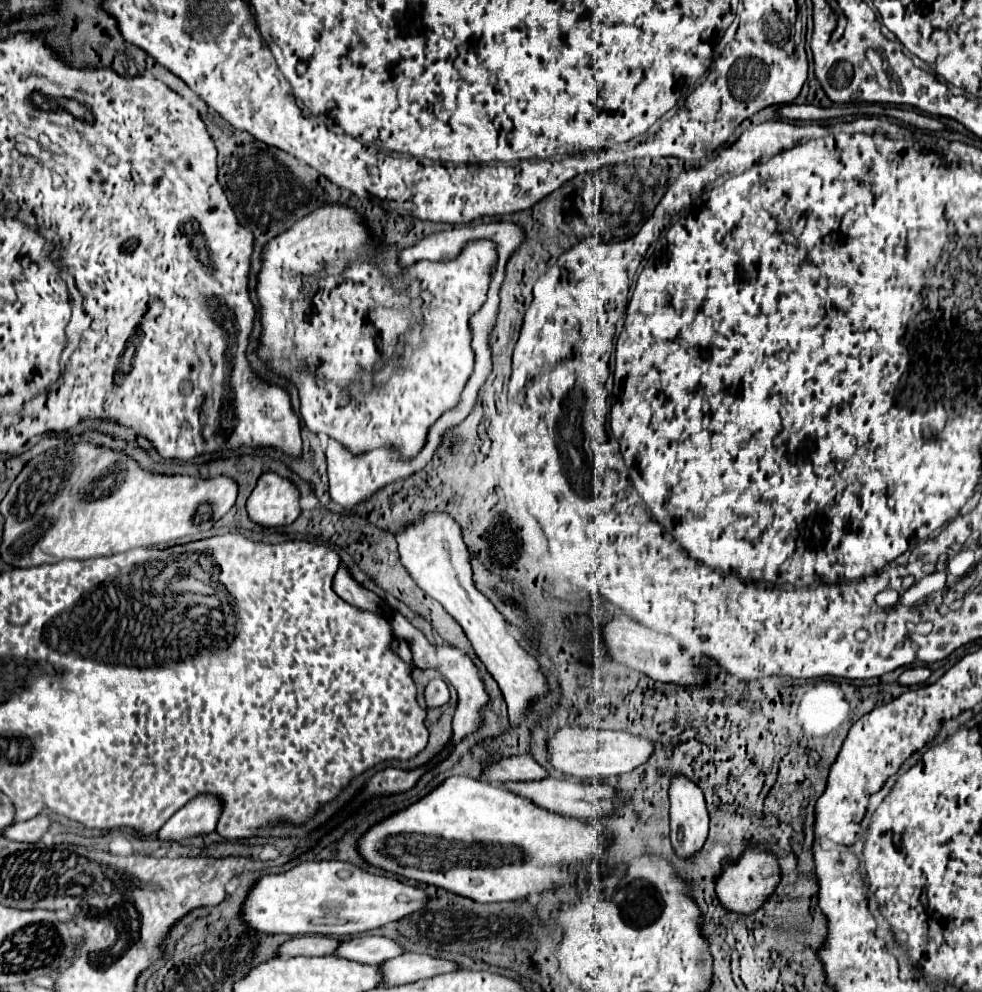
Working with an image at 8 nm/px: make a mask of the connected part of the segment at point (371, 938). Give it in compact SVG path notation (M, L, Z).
M362 935L362 937L352 937L350 941L344 941L338 947L338 955L350 961L360 961L360 963L370 963L370 965L380 965L388 959L394 959L398 955L404 955L404 947L388 937L380 935Z

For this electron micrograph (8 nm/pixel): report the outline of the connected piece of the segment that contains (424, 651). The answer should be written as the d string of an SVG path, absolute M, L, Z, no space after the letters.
M394 613L392 615L392 625L394 625L394 635L396 637L408 637L412 639L412 661L418 661L418 667L420 669L440 669L442 675L446 675L446 679L458 689L458 709L454 713L454 735L456 735L456 743L462 741L464 737L476 733L480 727L482 727L482 709L486 707L488 703L488 693L482 685L482 679L480 679L480 673L478 673L478 667L474 665L474 661L470 659L468 653L464 653L462 649L458 647L448 647L448 645L442 645L442 647L436 647L436 645L430 645L426 641L426 637L412 627L412 623L400 615L400 613Z

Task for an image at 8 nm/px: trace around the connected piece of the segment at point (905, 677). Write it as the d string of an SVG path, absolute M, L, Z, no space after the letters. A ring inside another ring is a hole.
M912 667L912 669L906 669L902 675L900 675L900 683L902 685L918 685L918 683L924 683L928 677L932 675L932 671L928 667Z

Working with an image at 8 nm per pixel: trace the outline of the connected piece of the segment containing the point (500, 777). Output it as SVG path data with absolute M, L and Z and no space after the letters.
M516 755L506 757L496 765L488 765L482 779L494 785L502 785L506 781L540 781L544 777L548 777L548 771L530 755Z

